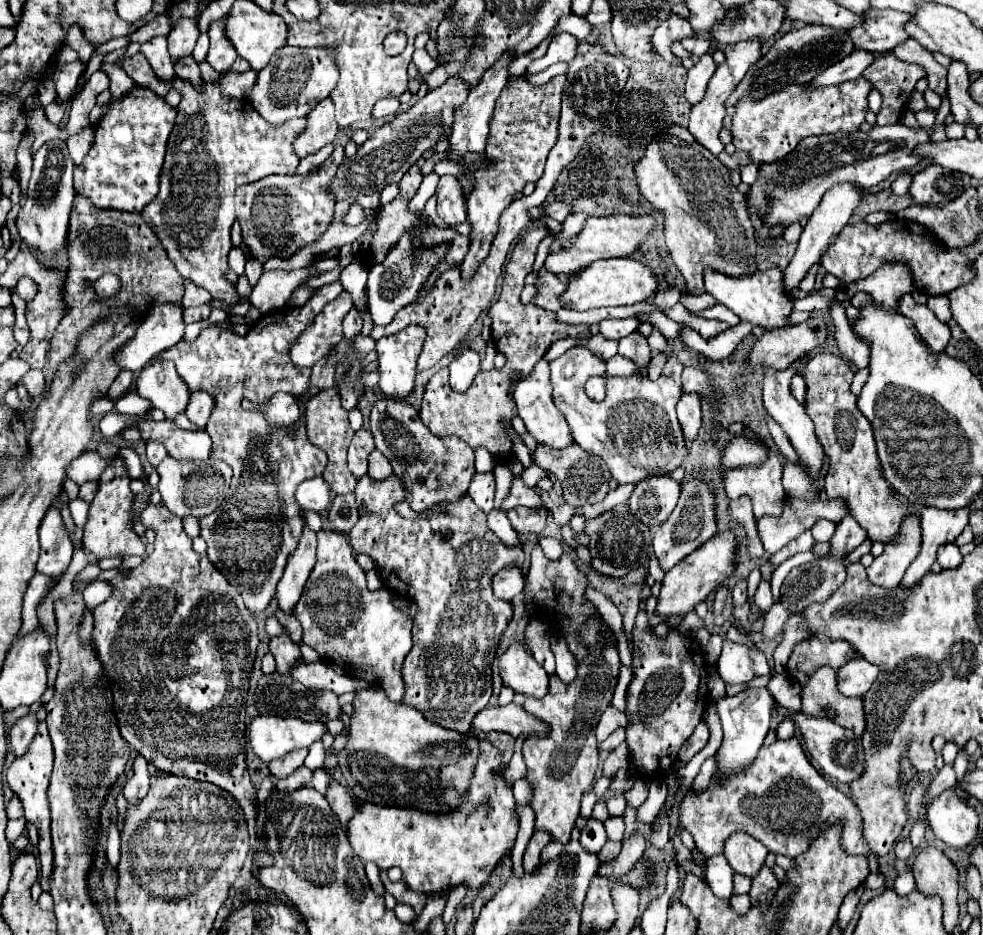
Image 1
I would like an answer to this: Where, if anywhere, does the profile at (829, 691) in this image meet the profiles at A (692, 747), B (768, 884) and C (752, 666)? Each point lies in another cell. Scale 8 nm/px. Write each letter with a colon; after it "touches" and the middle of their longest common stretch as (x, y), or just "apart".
A: apart
B: apart
C: apart

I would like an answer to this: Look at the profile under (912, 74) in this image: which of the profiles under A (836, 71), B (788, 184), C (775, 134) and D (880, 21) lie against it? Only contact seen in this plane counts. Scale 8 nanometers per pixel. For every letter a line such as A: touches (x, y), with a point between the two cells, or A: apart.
A: touches (869, 66)
B: touches (888, 124)
C: touches (868, 81)
D: touches (884, 52)

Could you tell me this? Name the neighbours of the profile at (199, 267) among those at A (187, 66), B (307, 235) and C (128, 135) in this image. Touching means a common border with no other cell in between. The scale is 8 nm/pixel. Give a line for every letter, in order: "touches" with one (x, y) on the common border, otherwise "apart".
A: touches (191, 84)
B: touches (252, 182)
C: touches (162, 162)

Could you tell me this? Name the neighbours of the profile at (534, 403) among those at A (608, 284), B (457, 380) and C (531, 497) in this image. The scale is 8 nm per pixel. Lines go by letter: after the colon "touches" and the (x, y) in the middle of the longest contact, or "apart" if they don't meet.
A: apart
B: apart
C: apart

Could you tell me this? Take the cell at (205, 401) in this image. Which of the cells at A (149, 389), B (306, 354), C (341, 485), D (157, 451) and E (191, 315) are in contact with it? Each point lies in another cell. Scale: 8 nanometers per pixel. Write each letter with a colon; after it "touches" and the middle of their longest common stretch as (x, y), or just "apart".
A: touches (187, 403)
B: apart
C: apart
D: apart
E: apart

